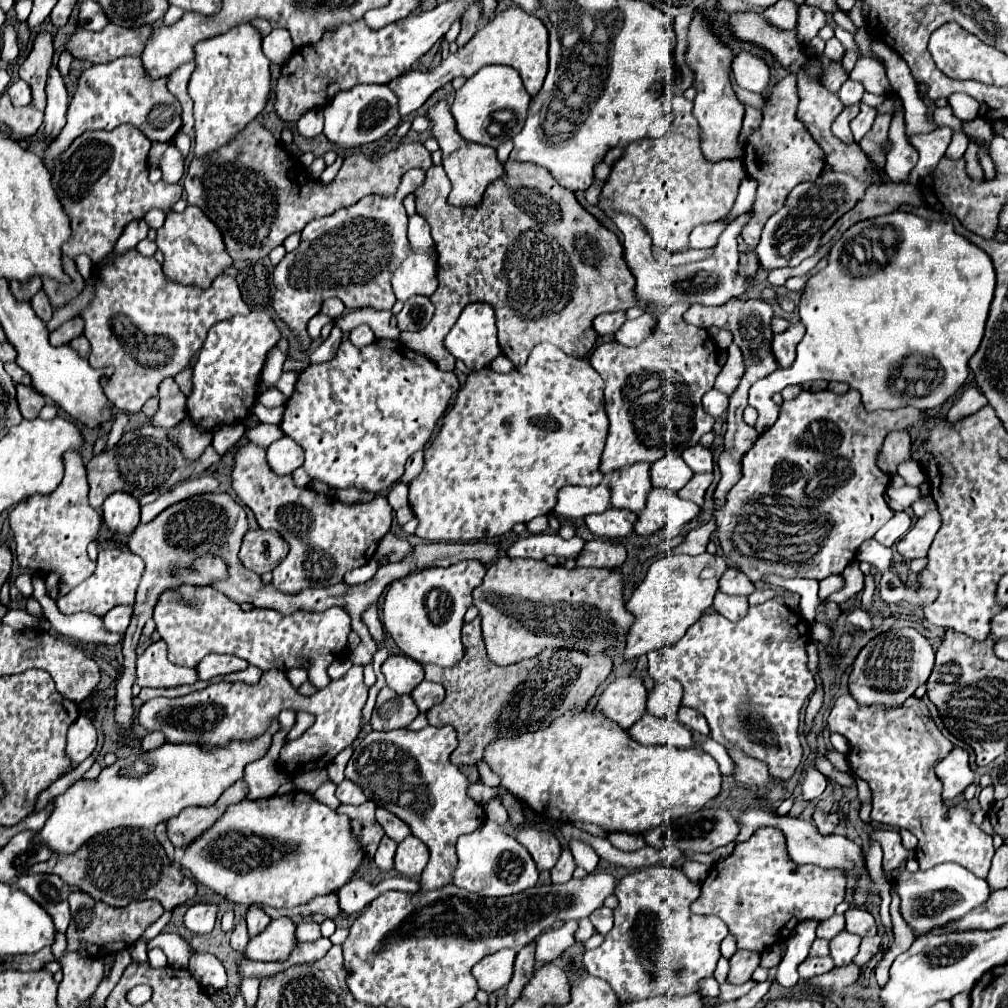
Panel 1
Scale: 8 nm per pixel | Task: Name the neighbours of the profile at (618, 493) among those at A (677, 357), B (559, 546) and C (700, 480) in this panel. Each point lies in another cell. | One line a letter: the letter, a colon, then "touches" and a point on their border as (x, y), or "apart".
A: touches (629, 465)
B: apart
C: apart

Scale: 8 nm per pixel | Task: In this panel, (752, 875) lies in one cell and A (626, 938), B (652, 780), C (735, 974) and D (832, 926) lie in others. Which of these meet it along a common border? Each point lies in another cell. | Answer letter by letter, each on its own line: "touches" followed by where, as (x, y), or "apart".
A: touches (707, 914)
B: apart
C: touches (749, 950)
D: touches (827, 917)

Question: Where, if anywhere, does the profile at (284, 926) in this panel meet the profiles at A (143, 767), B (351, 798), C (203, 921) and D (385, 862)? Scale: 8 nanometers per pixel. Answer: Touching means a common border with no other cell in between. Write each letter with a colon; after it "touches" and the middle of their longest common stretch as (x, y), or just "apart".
A: apart
B: apart
C: apart
D: apart

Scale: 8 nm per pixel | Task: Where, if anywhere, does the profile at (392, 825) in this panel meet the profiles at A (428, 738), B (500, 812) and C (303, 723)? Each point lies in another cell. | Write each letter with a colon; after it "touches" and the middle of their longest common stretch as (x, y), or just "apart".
A: touches (397, 816)
B: apart
C: apart

